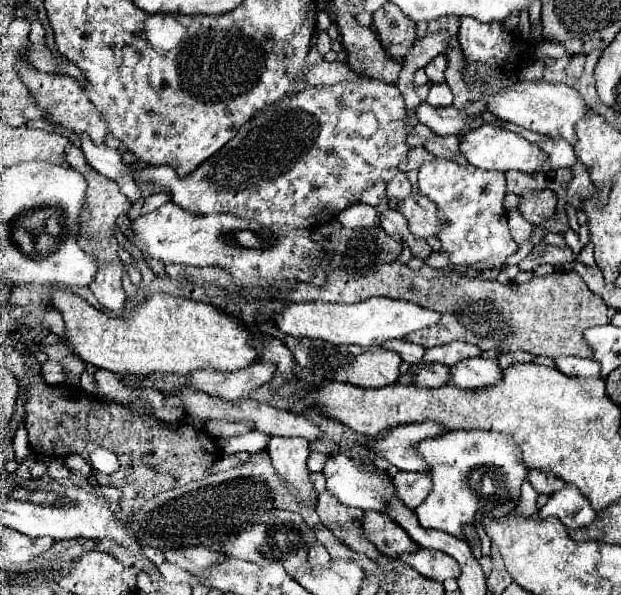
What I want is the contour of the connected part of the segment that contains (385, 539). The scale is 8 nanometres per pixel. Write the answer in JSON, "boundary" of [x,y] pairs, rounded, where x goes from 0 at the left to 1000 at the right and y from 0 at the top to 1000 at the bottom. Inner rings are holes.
{"boundary":[[[589,861],[586,897],[609,921],[609,928],[625,938],[641,938],[644,931],[673,924],[673,914],[663,911],[663,904],[625,864]]]}

